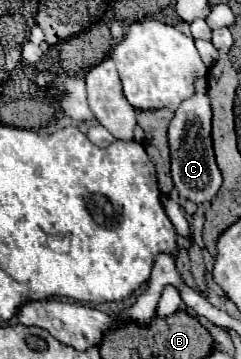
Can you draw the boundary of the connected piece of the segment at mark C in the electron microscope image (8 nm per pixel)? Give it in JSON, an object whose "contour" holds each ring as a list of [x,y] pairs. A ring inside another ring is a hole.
{"contour":[[[206,76],[194,78],[194,94],[178,106],[168,128],[168,138],[170,138],[170,158],[172,158],[172,180],[180,196],[196,204],[212,200],[222,186],[222,174],[216,164],[214,144],[212,144],[212,106],[210,106]]]}

